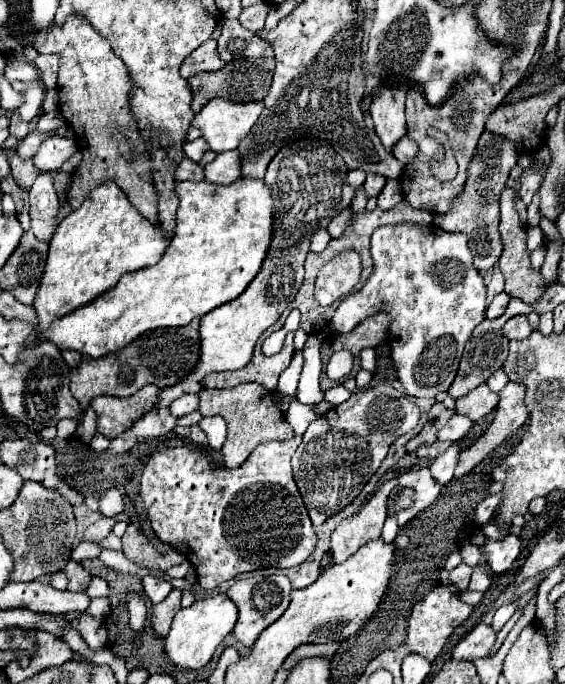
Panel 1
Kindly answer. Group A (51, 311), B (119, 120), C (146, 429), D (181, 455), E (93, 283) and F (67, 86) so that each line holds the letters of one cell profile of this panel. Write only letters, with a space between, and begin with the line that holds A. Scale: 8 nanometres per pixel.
A E
B F
C
D

